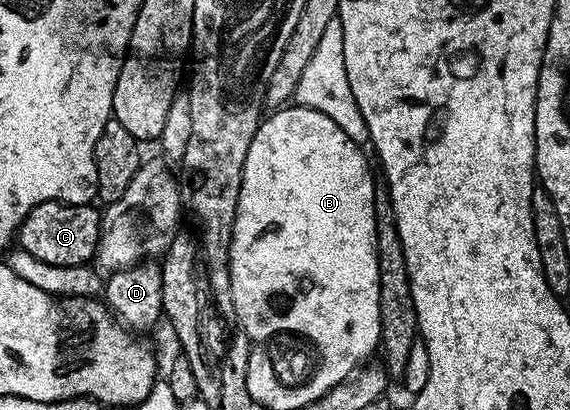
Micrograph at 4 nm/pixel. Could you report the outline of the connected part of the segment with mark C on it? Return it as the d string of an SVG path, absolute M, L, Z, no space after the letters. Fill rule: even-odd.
M44 201L35 207L23 219L17 228L16 244L27 255L43 259L43 263L55 263L59 267L89 265L96 258L97 244L101 238L100 208L92 209L92 204L69 205L66 201Z

